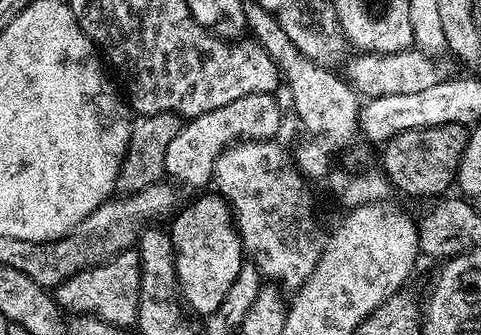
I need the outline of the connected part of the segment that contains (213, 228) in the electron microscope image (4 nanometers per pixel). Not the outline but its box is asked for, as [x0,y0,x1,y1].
[170,195,246,315]

